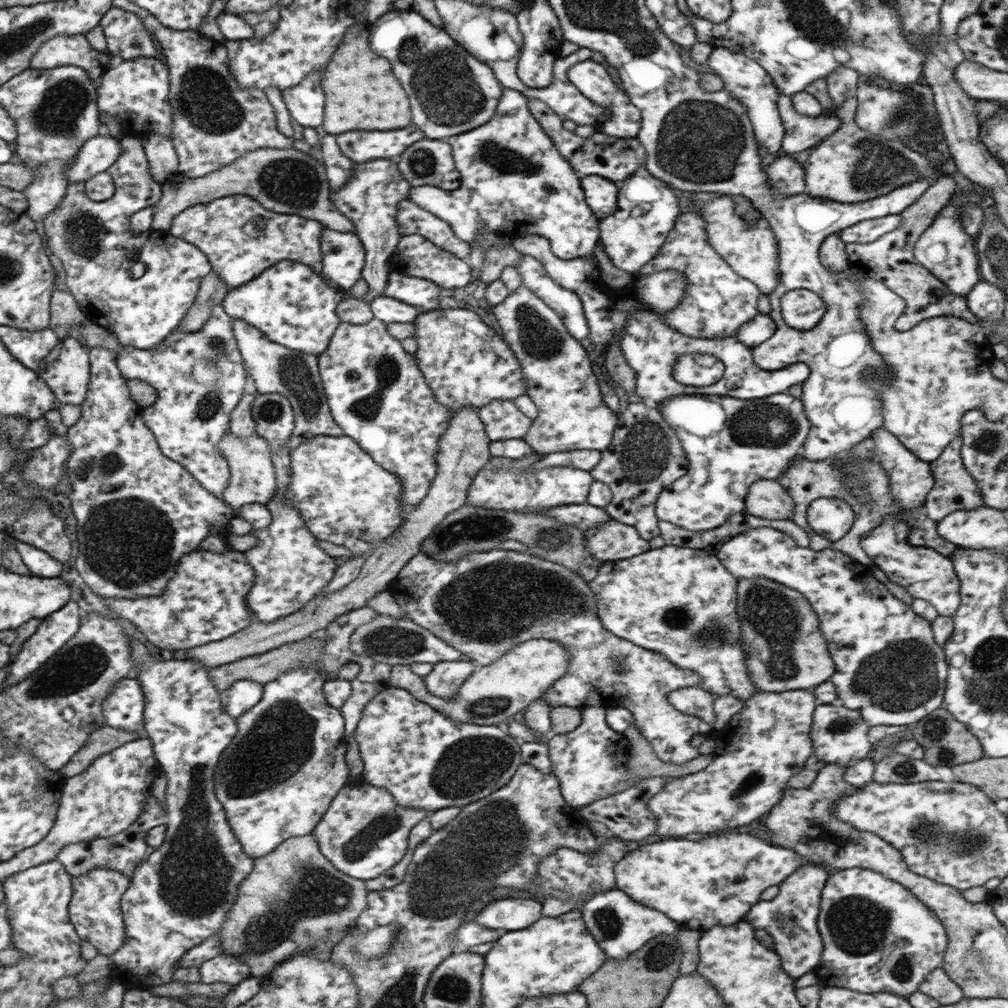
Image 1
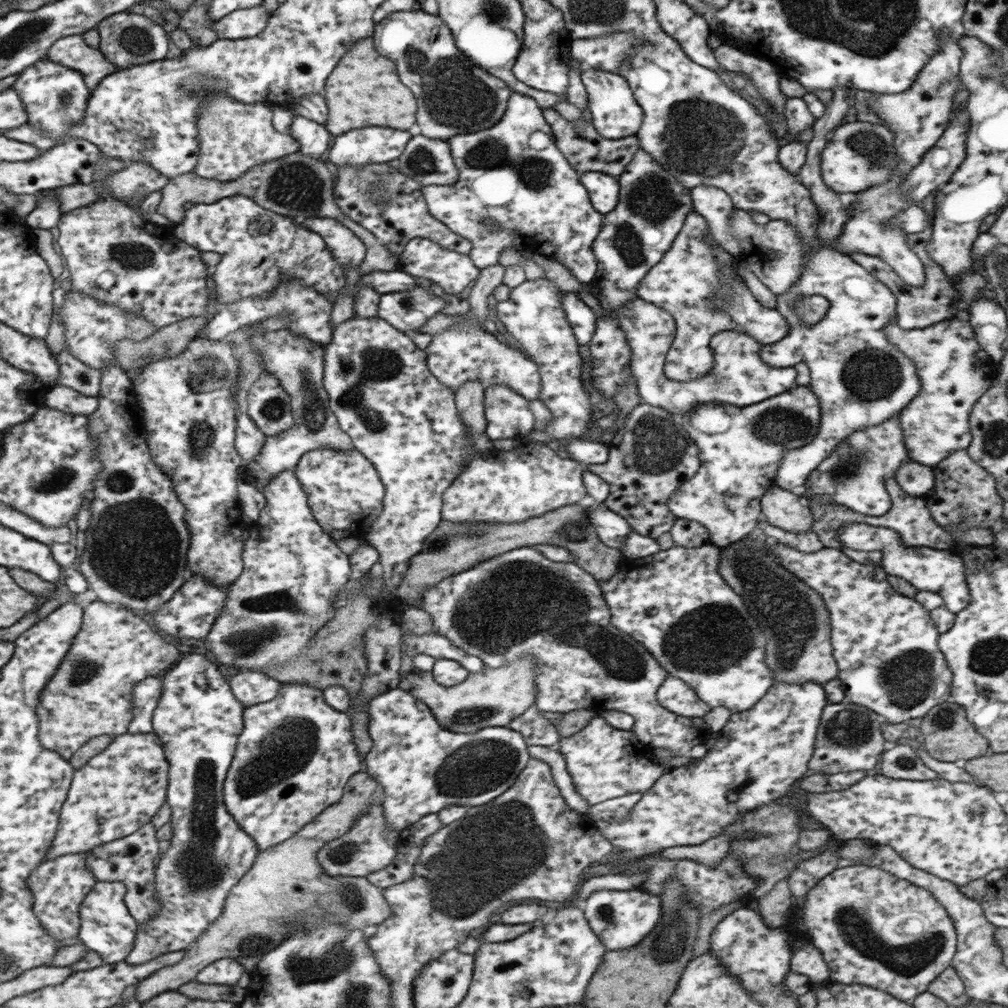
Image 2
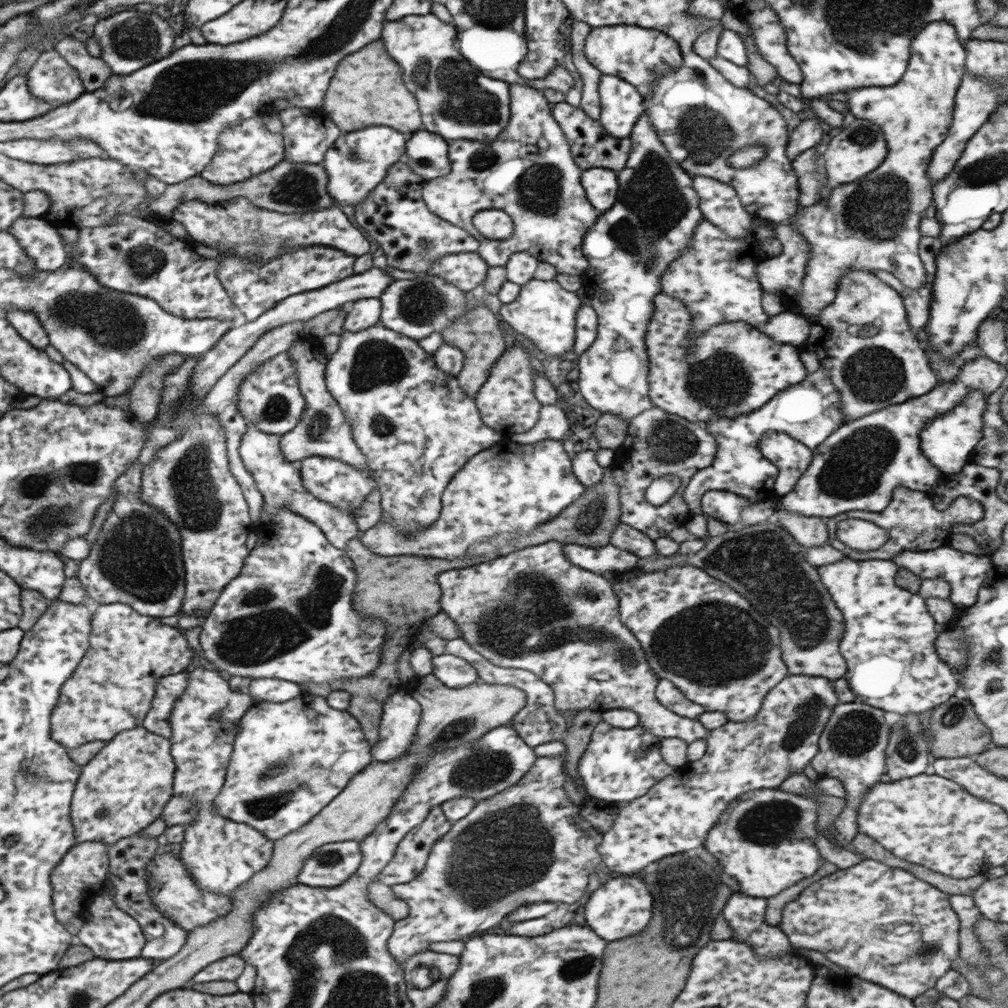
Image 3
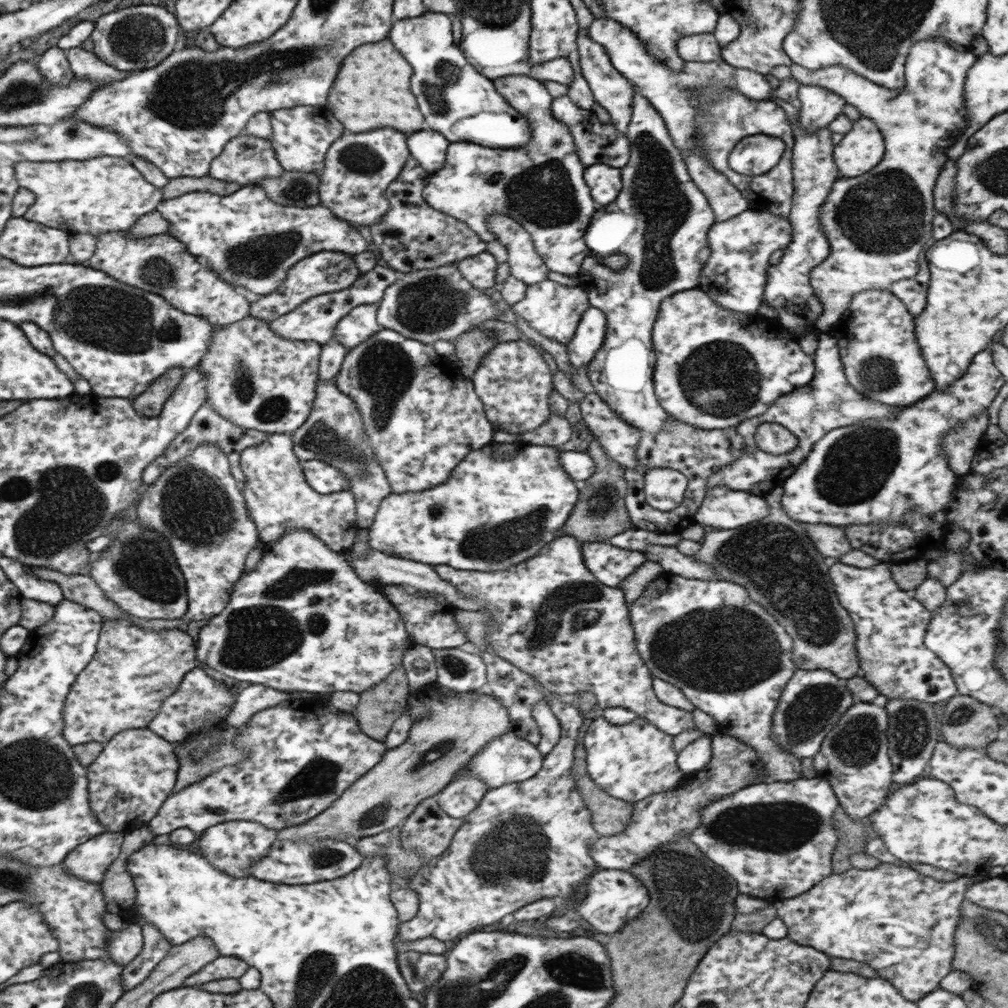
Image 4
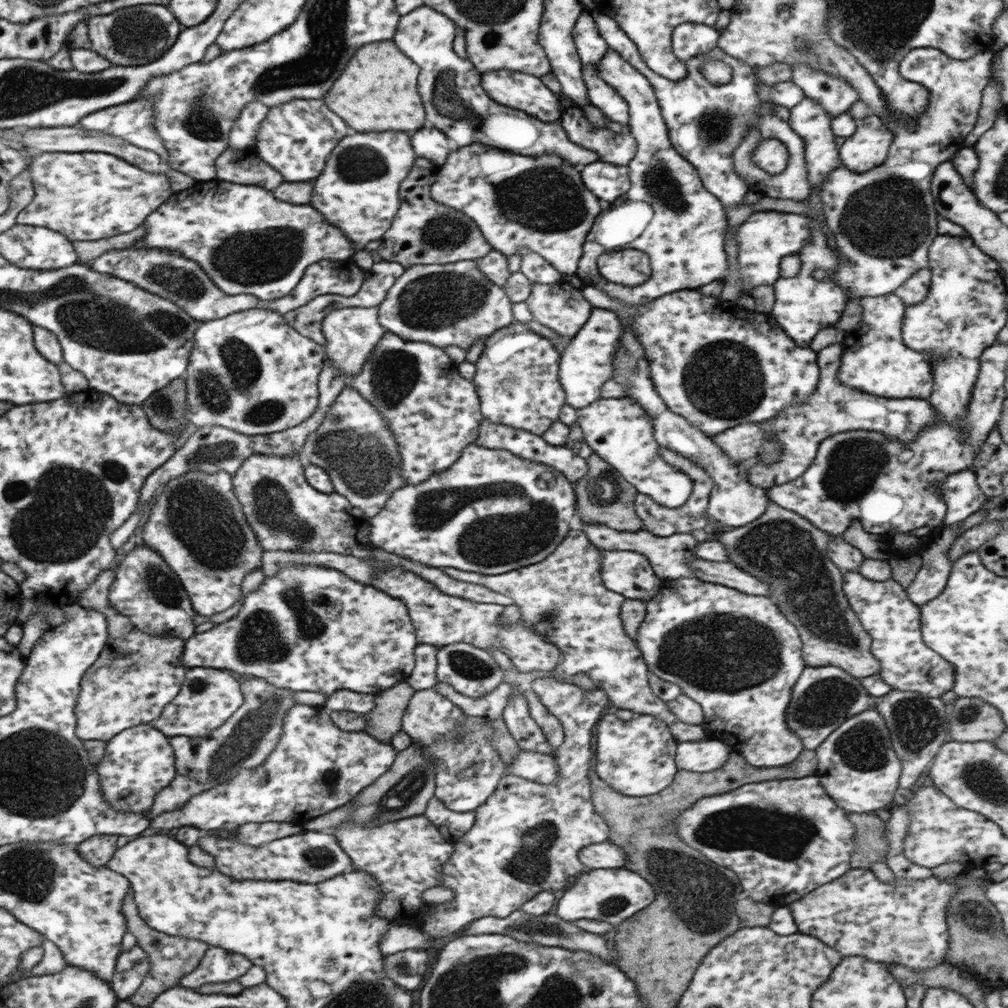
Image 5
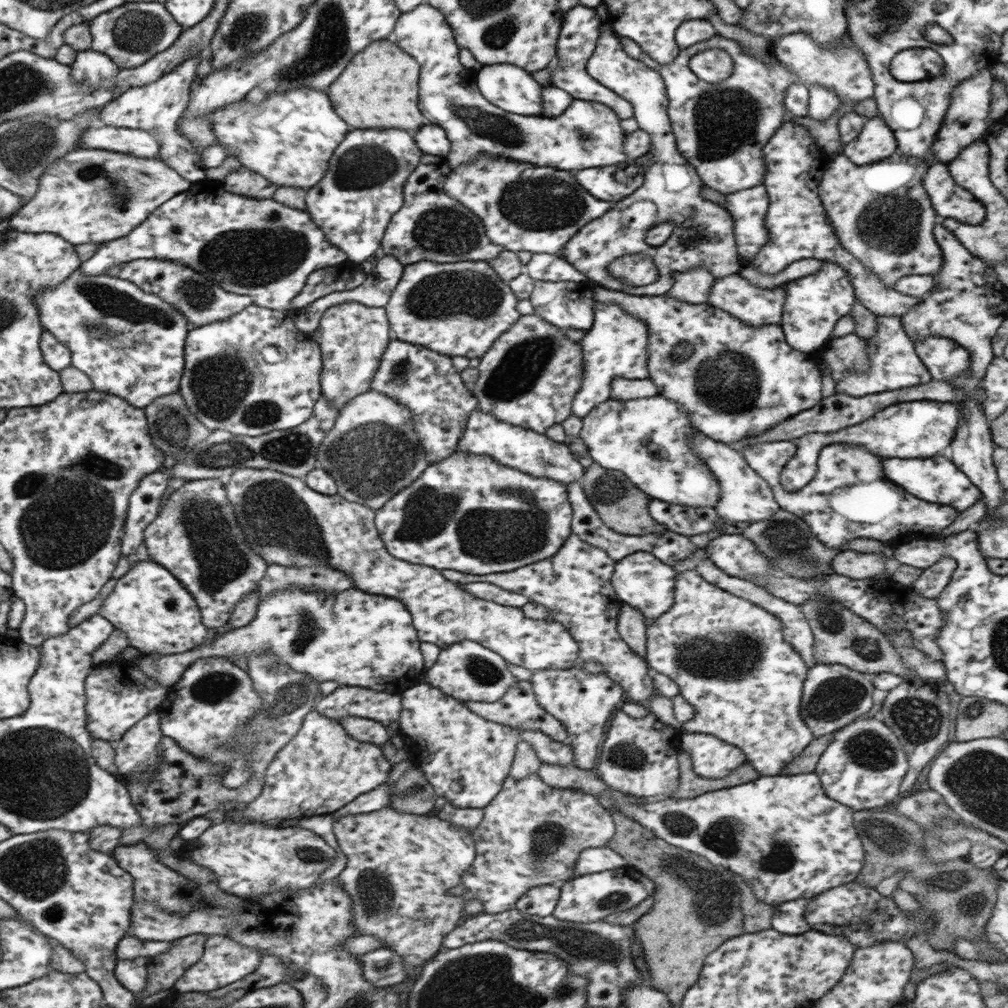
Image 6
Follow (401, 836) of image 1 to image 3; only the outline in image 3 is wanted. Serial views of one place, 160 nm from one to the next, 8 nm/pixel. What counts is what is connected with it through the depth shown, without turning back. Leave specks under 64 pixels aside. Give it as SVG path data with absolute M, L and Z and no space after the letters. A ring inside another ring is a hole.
M359 841L322 844L304 860L296 879L311 887L339 886L358 870L361 859Z

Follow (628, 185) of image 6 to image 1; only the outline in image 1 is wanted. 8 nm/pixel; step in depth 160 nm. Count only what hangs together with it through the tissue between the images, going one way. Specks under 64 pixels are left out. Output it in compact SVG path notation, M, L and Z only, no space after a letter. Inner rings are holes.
M583 175L580 185L587 206L599 220L615 212L618 184L601 176Z

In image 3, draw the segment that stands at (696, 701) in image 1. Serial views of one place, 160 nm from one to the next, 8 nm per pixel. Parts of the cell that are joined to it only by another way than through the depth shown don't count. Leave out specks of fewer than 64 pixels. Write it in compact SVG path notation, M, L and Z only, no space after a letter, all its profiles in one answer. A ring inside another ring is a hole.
M659 679L654 695L661 706L683 718L696 719L705 710L699 704L687 700L682 692L669 680Z

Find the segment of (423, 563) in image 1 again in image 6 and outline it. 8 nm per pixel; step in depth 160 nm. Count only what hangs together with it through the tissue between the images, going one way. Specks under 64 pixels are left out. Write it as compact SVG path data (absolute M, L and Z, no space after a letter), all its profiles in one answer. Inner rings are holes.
M571 533L555 555L533 564L485 575L443 571L441 576L457 585L483 580L507 592L522 594L529 602L544 606L549 610L545 620L563 626L577 643L577 662L599 662L601 672L621 687L626 700L646 704L654 692L646 662L621 640L616 631L616 618L623 603L613 592L610 583L613 565L614 560L608 558L603 550L585 544L576 534Z

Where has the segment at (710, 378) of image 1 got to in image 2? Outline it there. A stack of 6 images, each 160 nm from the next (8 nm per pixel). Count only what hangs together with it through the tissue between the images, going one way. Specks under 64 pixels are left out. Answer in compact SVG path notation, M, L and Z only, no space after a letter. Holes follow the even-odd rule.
M695 211L685 217L683 226L672 240L667 252L654 264L643 276L641 283L636 288L636 298L657 305L657 308L668 312L676 324L676 331L671 346L664 356L664 375L669 380L677 382L687 382L695 380L707 374L713 366L714 358L708 355L707 346L710 337L717 332L724 330L736 330L743 332L747 336L754 338L759 344L766 345L780 341L787 334L788 328L785 319L775 309L763 307L755 301L749 293L745 282L733 273L727 279L719 279L721 273L718 272L716 260L712 255L712 248L704 242L707 234L705 219Z

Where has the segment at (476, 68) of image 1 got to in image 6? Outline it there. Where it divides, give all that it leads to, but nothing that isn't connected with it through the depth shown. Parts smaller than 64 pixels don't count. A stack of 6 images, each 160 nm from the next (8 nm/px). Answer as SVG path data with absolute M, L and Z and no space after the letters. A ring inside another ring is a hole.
M422 3L409 12L401 13L391 39L419 64L417 106L429 122L444 130L450 145L445 157L451 170L481 155L574 172L624 162L624 134L619 127L620 118L604 104L572 99L559 116L547 118L505 112L487 102L479 94L475 74L459 64L458 47L450 27L441 12L432 6Z

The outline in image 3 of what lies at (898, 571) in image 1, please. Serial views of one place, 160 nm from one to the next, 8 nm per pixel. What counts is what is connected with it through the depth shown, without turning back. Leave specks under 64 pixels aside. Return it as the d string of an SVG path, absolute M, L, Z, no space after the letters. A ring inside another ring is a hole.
M849 519L843 520L834 526L835 540L843 543L845 547L857 551L873 551L883 546L887 541L887 530L875 524ZM947 544L932 550L899 552L895 554L893 561L898 568L904 568L912 572L921 579L924 578L940 578L949 584L948 599L956 608L970 607L976 601L976 594L983 580L986 579L987 570L992 568L992 562L989 556L975 556L973 554L965 554L965 552L957 552Z

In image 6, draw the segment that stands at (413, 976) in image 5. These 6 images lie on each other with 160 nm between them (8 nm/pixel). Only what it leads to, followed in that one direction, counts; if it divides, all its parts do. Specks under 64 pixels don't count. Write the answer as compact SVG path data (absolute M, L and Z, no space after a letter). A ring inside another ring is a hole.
M387 947L358 955L361 976L373 988L385 988L407 981L408 975L401 965L401 957Z

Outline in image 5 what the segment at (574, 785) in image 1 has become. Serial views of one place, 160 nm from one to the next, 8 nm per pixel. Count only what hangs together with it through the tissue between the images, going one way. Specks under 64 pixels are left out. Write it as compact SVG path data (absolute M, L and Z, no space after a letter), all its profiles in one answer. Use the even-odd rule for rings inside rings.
M612 711L596 723L595 772L605 784L619 794L632 797L655 795L669 786L678 768L674 763L677 741L668 725L647 714L621 720Z

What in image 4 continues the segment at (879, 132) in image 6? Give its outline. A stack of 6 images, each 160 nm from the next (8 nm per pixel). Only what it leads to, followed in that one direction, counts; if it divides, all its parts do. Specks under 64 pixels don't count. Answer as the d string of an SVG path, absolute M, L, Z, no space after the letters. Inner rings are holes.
M867 118L852 121L851 128L833 146L832 157L840 177L853 178L871 170L884 153L883 136Z

